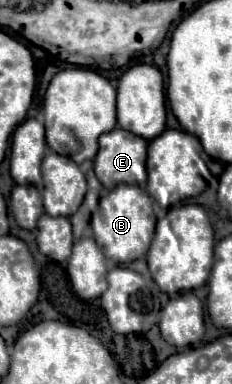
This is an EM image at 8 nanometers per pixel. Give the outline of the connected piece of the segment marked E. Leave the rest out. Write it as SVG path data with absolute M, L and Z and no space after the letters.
M113 129L99 137L95 175L105 189L119 183L145 185L147 141L125 129Z

